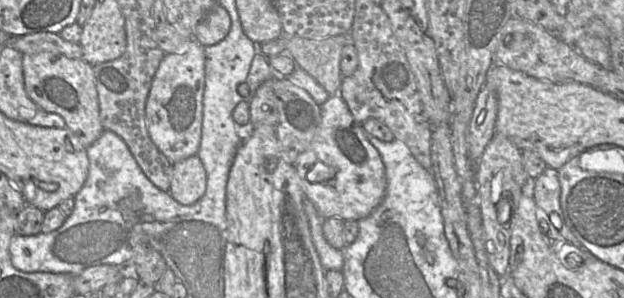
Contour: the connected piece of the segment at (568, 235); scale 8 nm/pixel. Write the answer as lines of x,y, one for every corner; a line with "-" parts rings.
547,166
534,181
533,198
539,210
545,212
545,221
553,235
578,249
587,251
565,224
560,204
560,183
558,170

